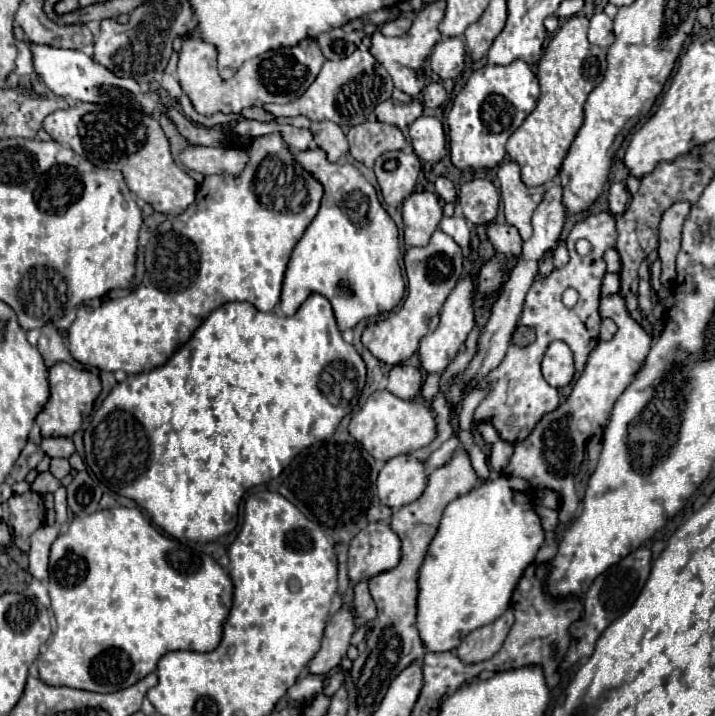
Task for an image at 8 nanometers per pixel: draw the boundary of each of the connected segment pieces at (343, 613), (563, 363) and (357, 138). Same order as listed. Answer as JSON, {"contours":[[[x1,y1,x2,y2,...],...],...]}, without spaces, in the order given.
{"contours":[[[346,605,330,617,326,631,324,631,322,647,310,661,308,671,310,673,330,673,334,667,338,667,338,663,342,661,342,657,346,655,350,647,350,637,354,635,354,631,356,631,354,613,352,613,352,607]],[[552,341,542,359,542,375,552,387,566,387,574,379,572,351,564,341]],[[366,119,364,123,352,127,348,131,348,143,352,157,366,167,374,167,374,161,382,153,404,149,408,145,406,137,396,125,380,123,378,119]]]}

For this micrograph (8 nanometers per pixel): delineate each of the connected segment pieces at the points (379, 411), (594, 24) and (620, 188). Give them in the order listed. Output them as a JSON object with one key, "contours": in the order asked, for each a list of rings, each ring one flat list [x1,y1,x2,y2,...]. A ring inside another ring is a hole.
{"contours":[[[378,389,366,399,362,409,356,415,352,415,348,429,350,429,350,435,358,443,362,443,362,447,374,459,382,459,382,461,388,461,394,455,414,453,416,449,430,445,438,433,434,413,426,401,400,399,386,389]],[[596,13,590,19,590,31,588,31,588,41,608,49,614,43,614,29,612,29,612,19,606,13]],[[612,183,610,191,608,191,608,205,610,205,610,213,618,215,618,213,626,211,628,199,630,199,630,193,628,193,626,185,624,185,624,183]]]}

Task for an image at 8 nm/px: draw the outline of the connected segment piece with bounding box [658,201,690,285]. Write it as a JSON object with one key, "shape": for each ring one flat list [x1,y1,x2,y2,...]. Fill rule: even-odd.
{"shape":[[678,201,668,207,660,221,660,235,658,235,658,255,662,261,662,285,668,285,676,275,676,255,680,251,682,239,682,225,690,213,690,203]]}

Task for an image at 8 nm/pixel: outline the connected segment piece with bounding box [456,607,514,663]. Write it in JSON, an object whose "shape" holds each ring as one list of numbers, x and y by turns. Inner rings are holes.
{"shape":[[510,607,494,623,488,623,484,627,468,633,456,649,458,657,464,663,478,663,478,661,490,659,502,647,512,623,514,623,514,611]]}

